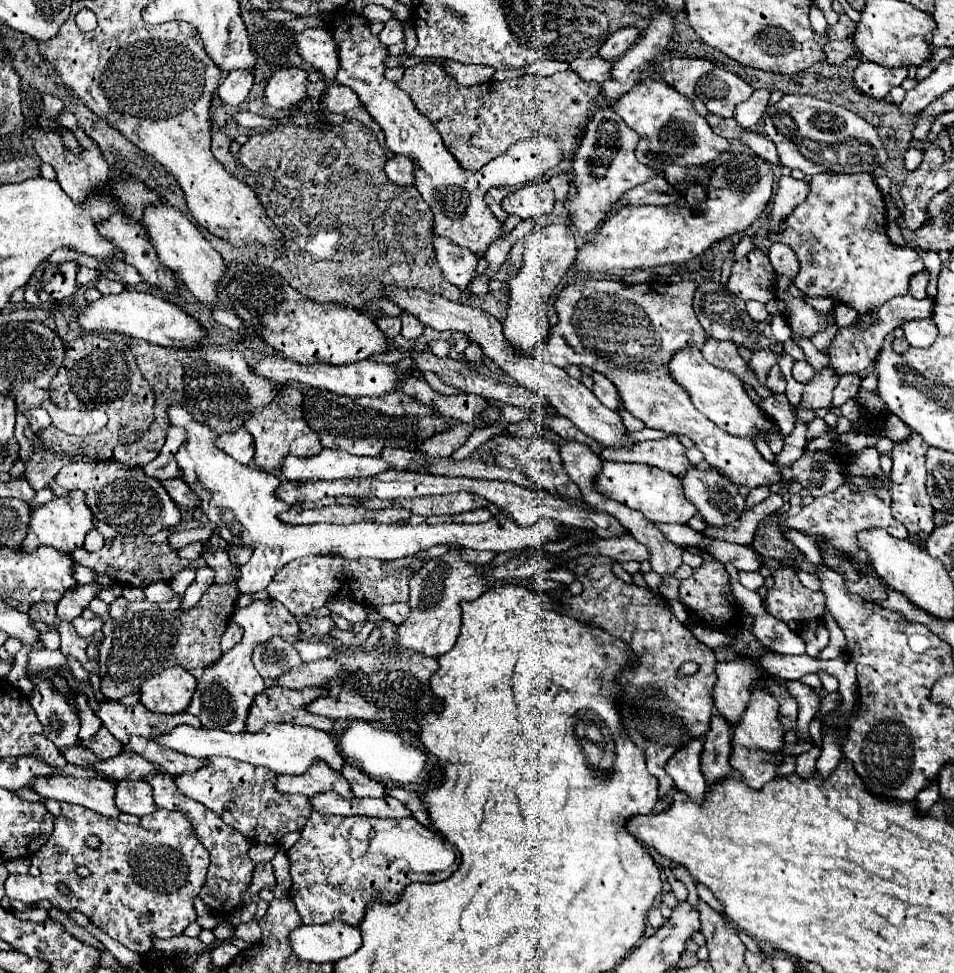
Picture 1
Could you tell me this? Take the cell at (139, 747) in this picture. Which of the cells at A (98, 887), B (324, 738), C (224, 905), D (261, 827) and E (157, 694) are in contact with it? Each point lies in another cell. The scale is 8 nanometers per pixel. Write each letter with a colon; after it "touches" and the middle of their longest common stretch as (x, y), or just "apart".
A: apart
B: touches (177, 750)
C: touches (166, 772)
D: touches (192, 771)
E: apart

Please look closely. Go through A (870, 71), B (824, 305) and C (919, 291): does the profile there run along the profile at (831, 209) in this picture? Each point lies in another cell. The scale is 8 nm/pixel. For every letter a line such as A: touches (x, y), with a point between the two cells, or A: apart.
A: apart
B: touches (818, 297)
C: touches (910, 279)

